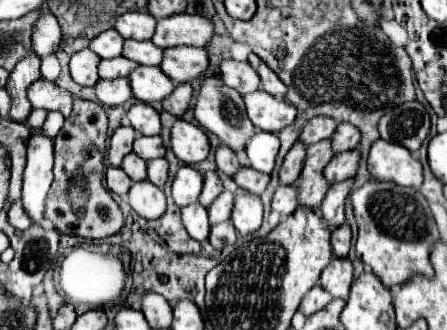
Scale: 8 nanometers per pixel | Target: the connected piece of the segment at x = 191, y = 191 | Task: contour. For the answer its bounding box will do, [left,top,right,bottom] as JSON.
[172,166,202,206]

